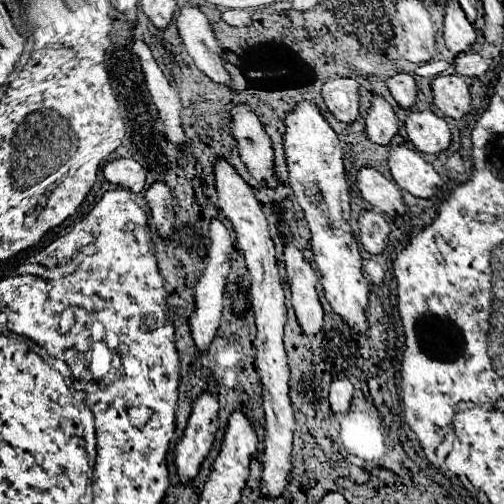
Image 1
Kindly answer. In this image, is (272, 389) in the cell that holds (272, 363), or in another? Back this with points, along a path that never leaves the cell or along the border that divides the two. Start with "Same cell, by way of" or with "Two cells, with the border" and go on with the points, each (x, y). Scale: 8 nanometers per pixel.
Same cell, by way of (275, 377)

